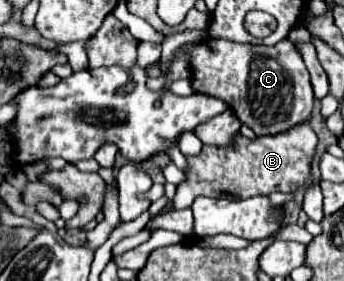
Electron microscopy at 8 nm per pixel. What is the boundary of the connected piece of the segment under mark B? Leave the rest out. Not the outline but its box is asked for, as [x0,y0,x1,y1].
[175,126,317,208]

